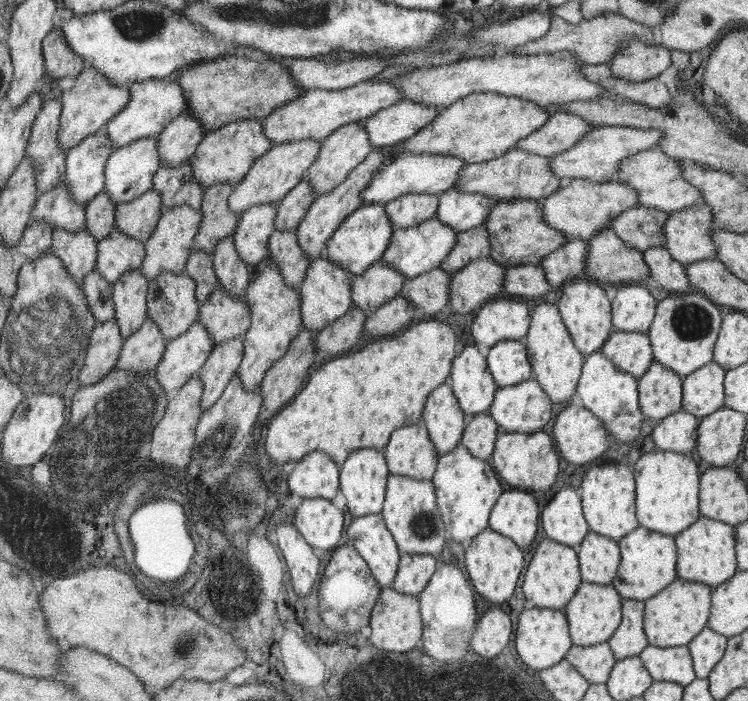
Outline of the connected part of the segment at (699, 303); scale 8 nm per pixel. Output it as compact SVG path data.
M695 290L688 291L688 296L670 296L662 299L656 309L651 328L646 332L650 336L651 347L654 348L655 361L684 377L712 362L723 319L716 305Z

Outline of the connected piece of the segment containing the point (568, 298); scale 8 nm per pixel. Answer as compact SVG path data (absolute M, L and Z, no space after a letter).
M569 281L562 286L562 296L557 306L579 351L588 355L600 352L600 348L606 345L612 332L610 300L606 292L592 283Z

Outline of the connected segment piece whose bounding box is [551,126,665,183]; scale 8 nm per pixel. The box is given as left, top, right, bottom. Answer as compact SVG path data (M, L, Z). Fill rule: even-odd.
M598 126L587 132L572 149L551 157L551 169L564 182L571 179L592 179L597 183L616 180L621 169L621 160L655 149L663 140L664 131L660 129L638 129L630 126Z

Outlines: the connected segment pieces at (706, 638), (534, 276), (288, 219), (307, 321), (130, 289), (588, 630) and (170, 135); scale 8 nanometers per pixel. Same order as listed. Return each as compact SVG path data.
M707 628L687 645L690 648L691 657L695 659L696 674L700 679L707 679L711 670L726 652L727 638Z
M539 265L508 267L504 286L504 294L517 294L529 299L544 297L551 287L543 268Z
M304 178L278 202L276 229L279 231L297 229L313 202L315 202L315 190Z
M328 258L316 259L309 264L304 282L299 287L302 302L303 329L322 330L337 318L344 316L353 306L354 275Z
M140 268L124 273L113 285L115 319L124 338L138 332L148 318L149 285L147 276Z
M584 583L580 586L580 594L575 594L572 602L564 607L567 610L568 623L571 625L573 641L581 647L599 645L608 642L623 621L623 597L611 584L599 585Z
M184 112L174 118L162 133L156 135L160 167L178 168L188 162L204 136L204 126L190 113Z

